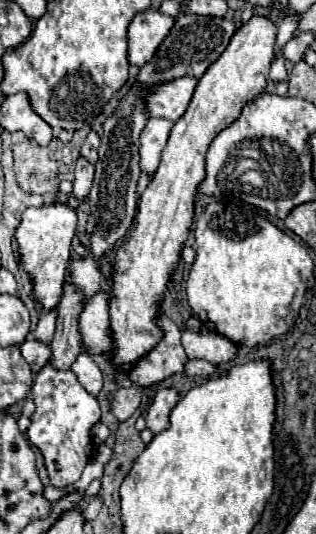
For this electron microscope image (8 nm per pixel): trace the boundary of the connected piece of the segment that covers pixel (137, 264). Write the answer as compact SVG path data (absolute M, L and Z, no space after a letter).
M253 16L233 34L227 50L201 76L187 112L171 128L159 168L139 198L133 228L115 250L115 262L111 266L113 284L107 288L109 330L113 340L109 358L113 370L119 374L133 370L163 338L157 320L161 316L167 284L177 270L181 250L193 224L193 202L199 184L205 180L207 148L223 128L239 118L243 106L265 88L269 64L275 56L275 34L277 28L269 18Z

